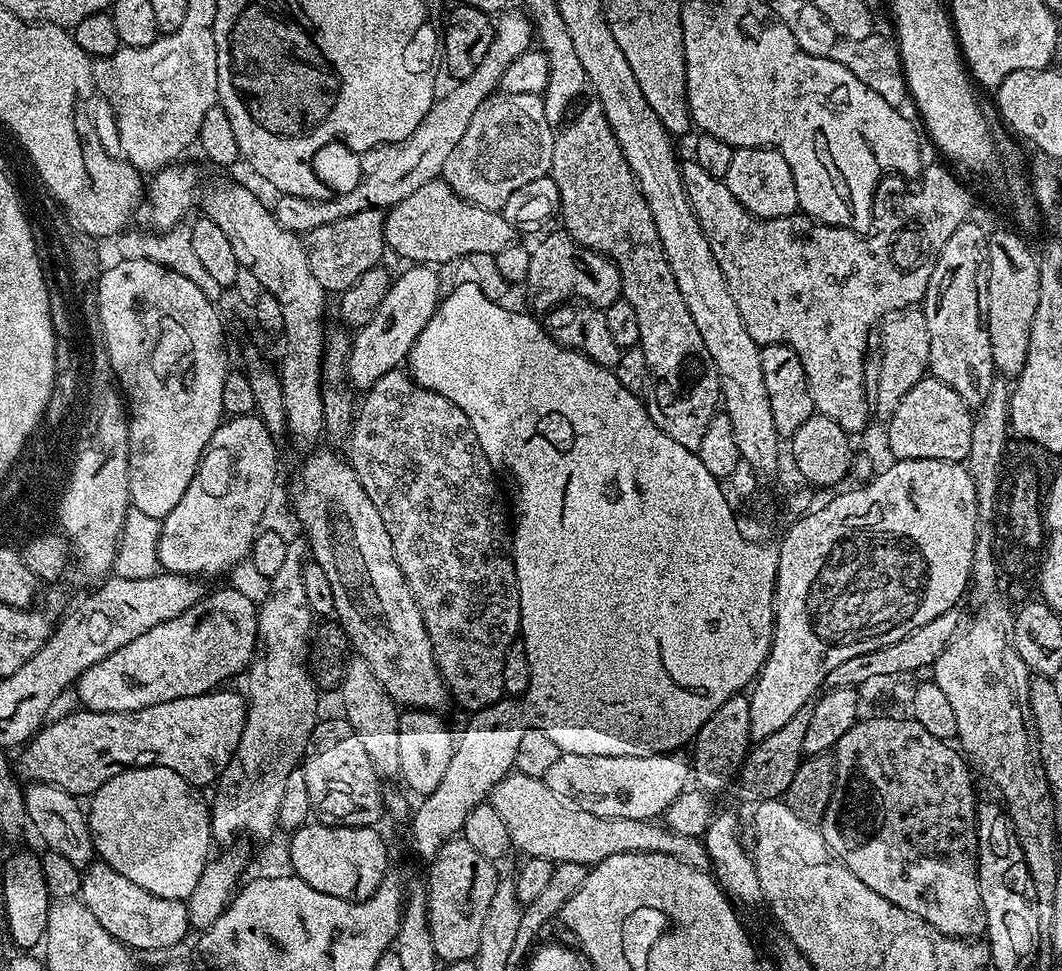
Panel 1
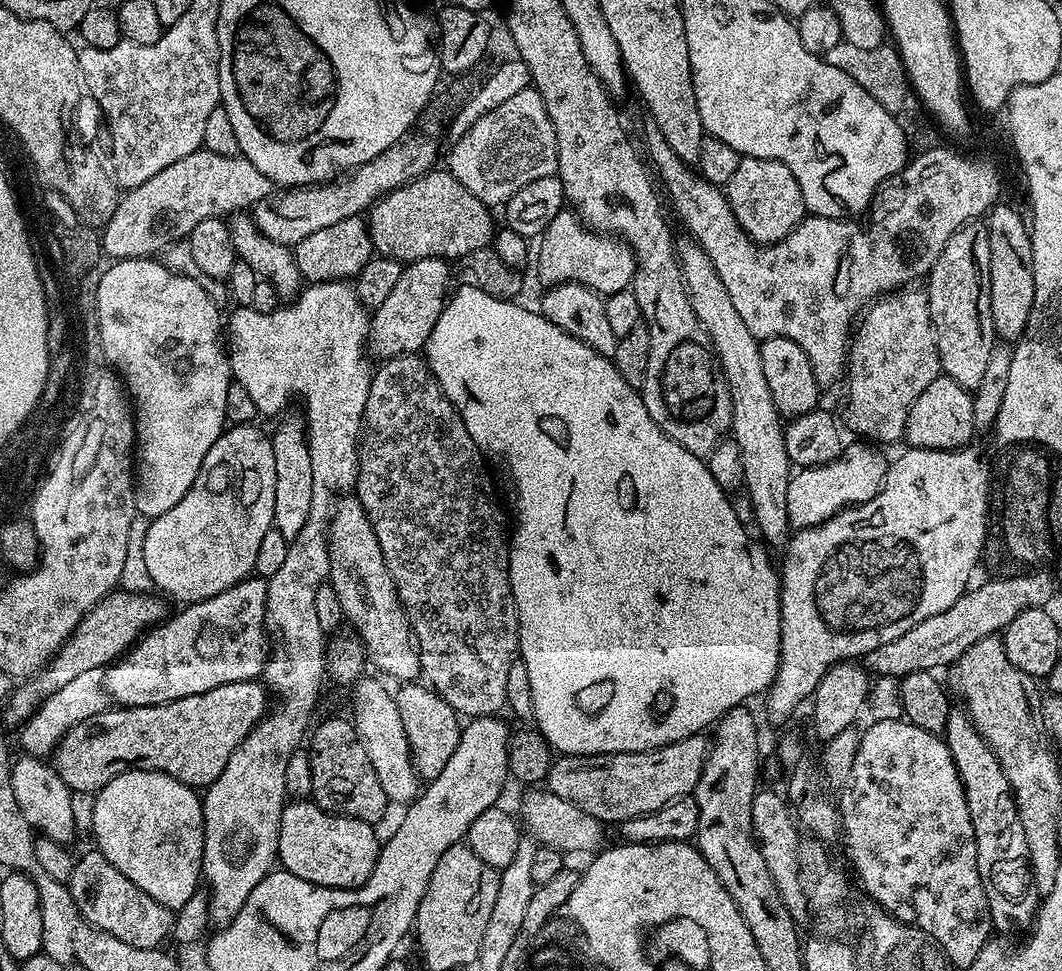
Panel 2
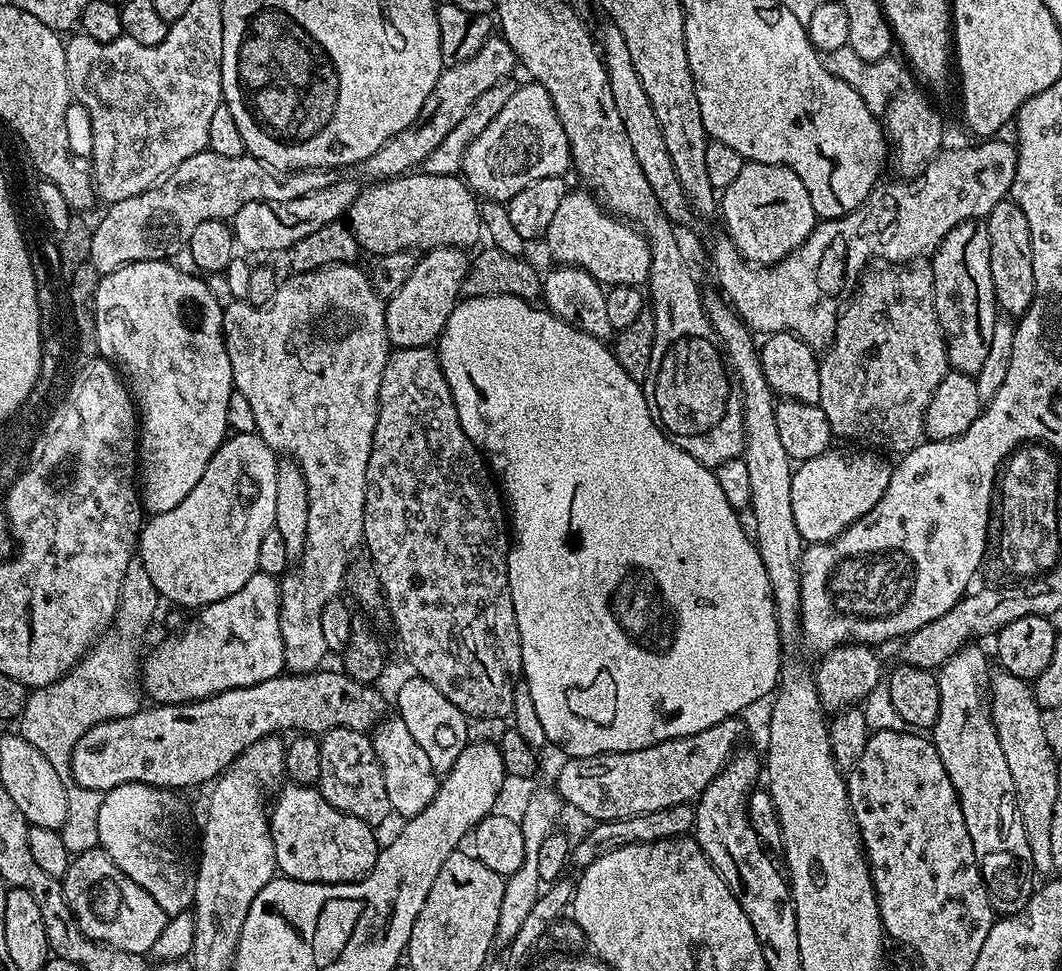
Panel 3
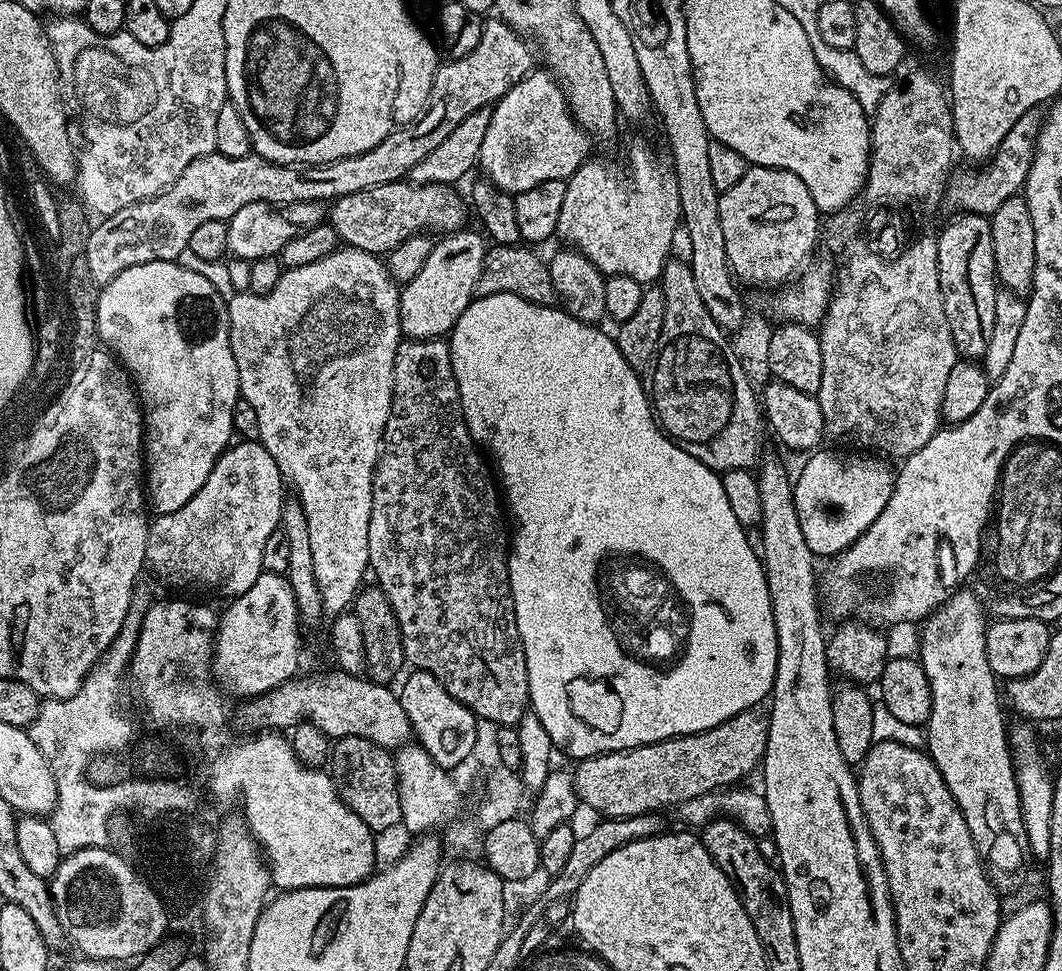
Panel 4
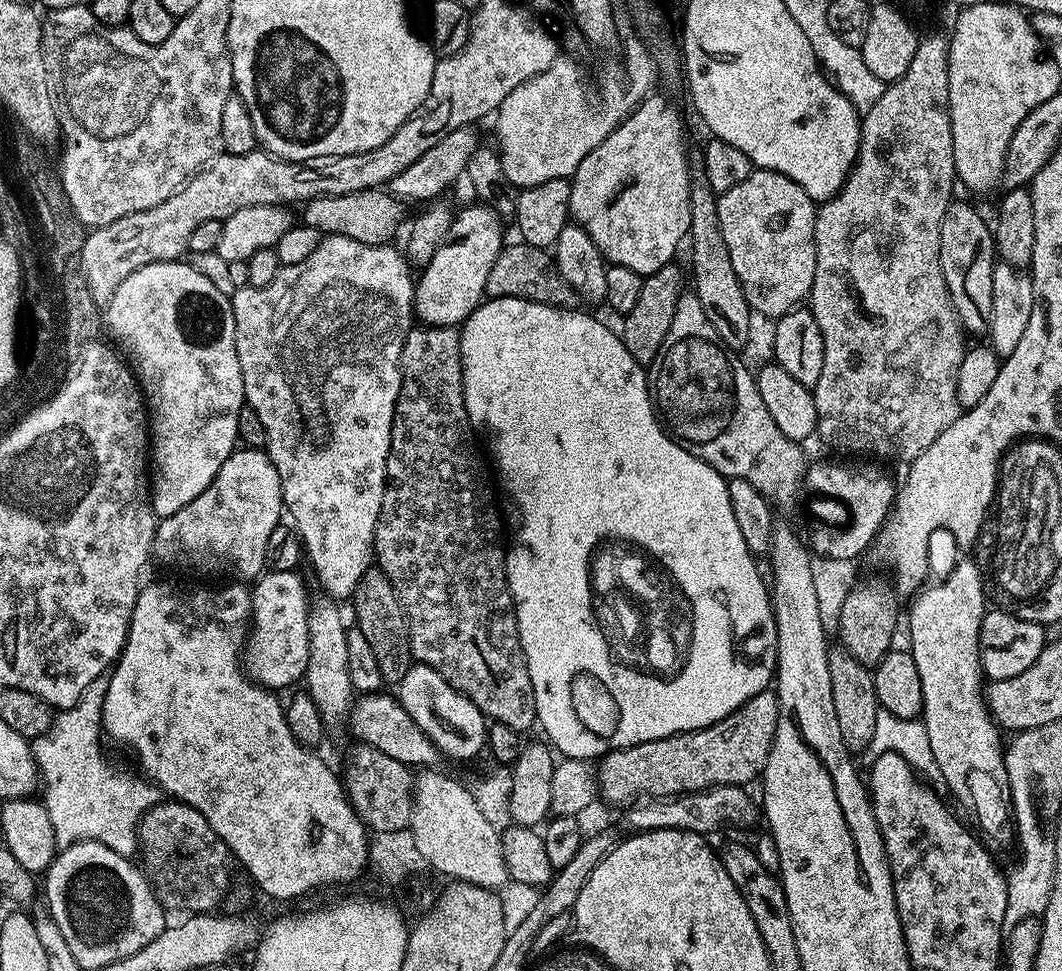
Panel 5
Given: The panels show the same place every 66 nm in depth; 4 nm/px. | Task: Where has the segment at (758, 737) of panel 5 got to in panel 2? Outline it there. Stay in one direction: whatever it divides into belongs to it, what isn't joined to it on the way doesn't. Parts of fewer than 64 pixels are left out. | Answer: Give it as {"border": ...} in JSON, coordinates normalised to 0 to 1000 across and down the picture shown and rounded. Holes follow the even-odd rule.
{"border":[[[660,756],[611,774],[571,774],[564,779],[527,777],[518,789],[514,812],[566,847],[595,844],[618,836],[638,822],[653,819],[668,769],[668,759]]]}

